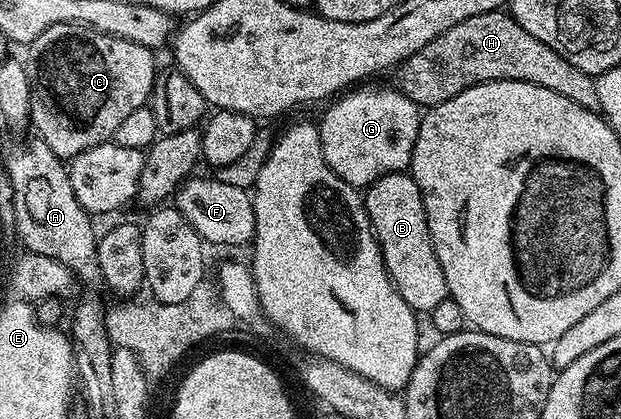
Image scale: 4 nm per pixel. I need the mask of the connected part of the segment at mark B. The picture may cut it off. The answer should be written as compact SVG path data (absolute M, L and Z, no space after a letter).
M411 172L391 173L367 186L363 199L372 220L372 232L376 234L376 242L384 256L384 265L396 289L417 314L431 314L442 299L449 297L448 284L428 230L424 195L418 183Z

